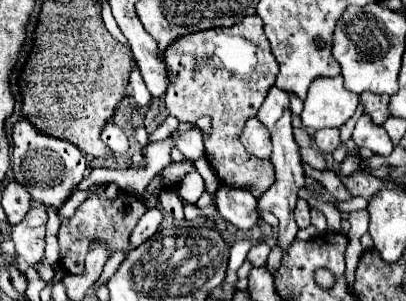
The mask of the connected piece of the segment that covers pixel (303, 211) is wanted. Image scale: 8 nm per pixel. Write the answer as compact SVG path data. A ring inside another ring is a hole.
M298 199L296 211L294 211L294 219L296 219L296 225L300 229L304 229L304 227L310 225L310 205L308 205L306 199Z

